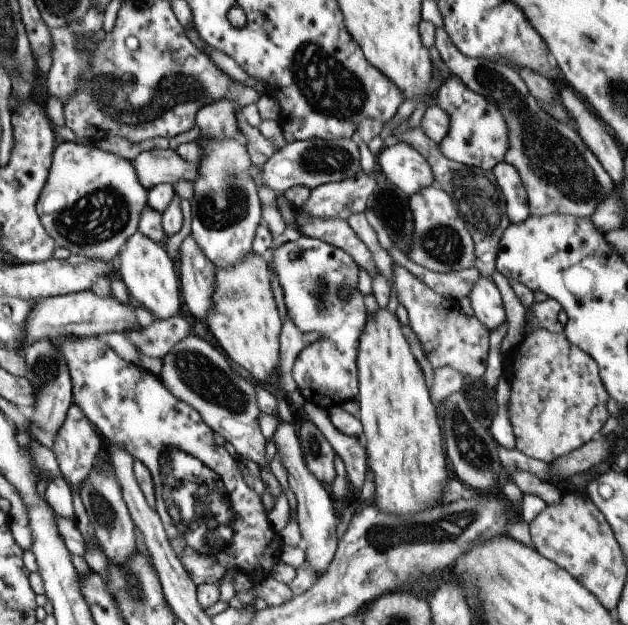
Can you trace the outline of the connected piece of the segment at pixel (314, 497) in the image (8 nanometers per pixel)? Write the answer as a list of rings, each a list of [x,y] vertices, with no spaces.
[[[276,412],[276,417],[278,417],[278,427],[275,429],[275,432],[272,434],[272,438],[273,438],[273,444],[274,444],[274,447],[275,447],[275,452],[278,453],[278,457],[280,458],[280,463],[282,463],[282,465],[284,466],[284,469],[286,469],[286,473],[287,473],[287,482],[288,482],[288,485],[289,485],[289,489],[292,490],[292,493],[294,493],[294,497],[296,499],[296,515],[297,515],[297,524],[298,524],[298,527],[299,527],[299,532],[300,532],[300,535],[301,535],[301,539],[302,539],[302,548],[305,552],[305,560],[307,561],[307,564],[310,564],[311,565],[311,568],[316,572],[316,575],[317,575],[317,579],[321,576],[321,573],[322,572],[325,572],[325,569],[326,569],[326,566],[329,565],[330,563],[330,560],[332,559],[332,556],[334,555],[334,552],[335,552],[335,549],[336,549],[336,546],[337,546],[337,539],[335,539],[335,534],[334,534],[334,529],[336,527],[336,524],[338,523],[338,518],[335,517],[335,514],[334,514],[334,506],[335,506],[335,502],[333,501],[332,499],[332,496],[330,495],[330,492],[328,491],[327,487],[322,485],[315,477],[314,475],[312,475],[312,473],[310,473],[310,470],[306,467],[306,462],[303,461],[302,459],[302,452],[301,452],[301,449],[300,449],[300,444],[298,443],[298,438],[297,438],[297,432],[296,432],[296,427],[289,423],[289,422],[286,422],[284,420],[282,420],[281,418],[279,418],[279,416],[277,415],[277,412]]]

